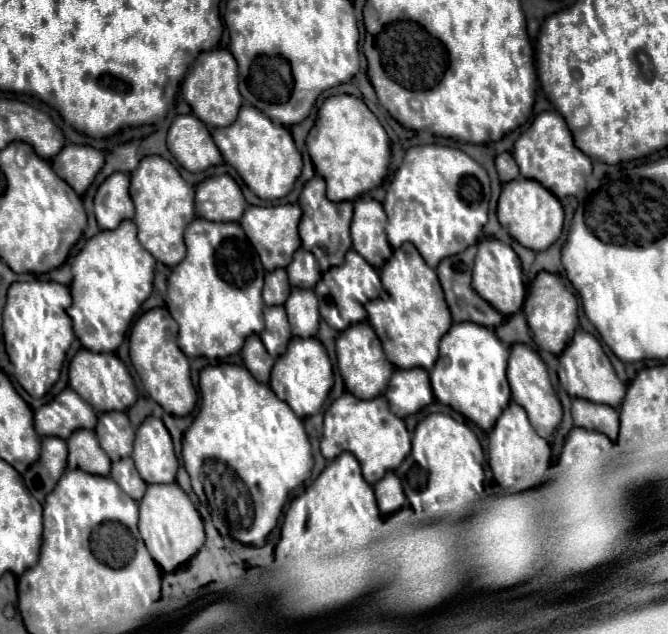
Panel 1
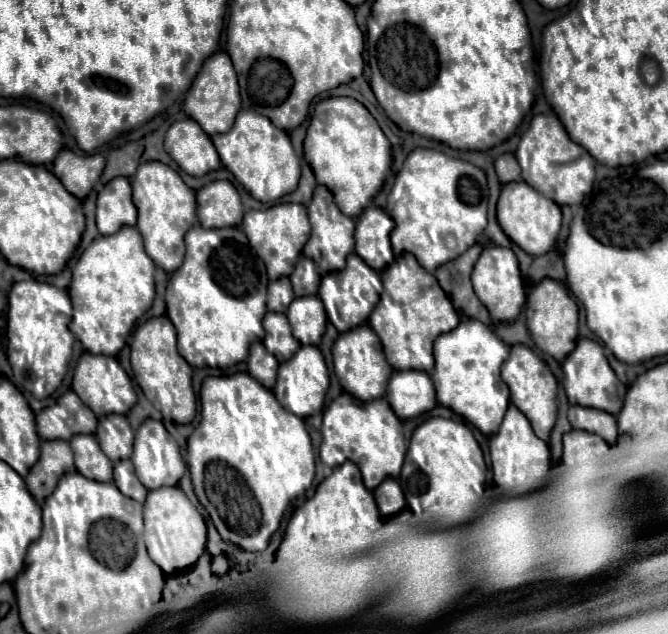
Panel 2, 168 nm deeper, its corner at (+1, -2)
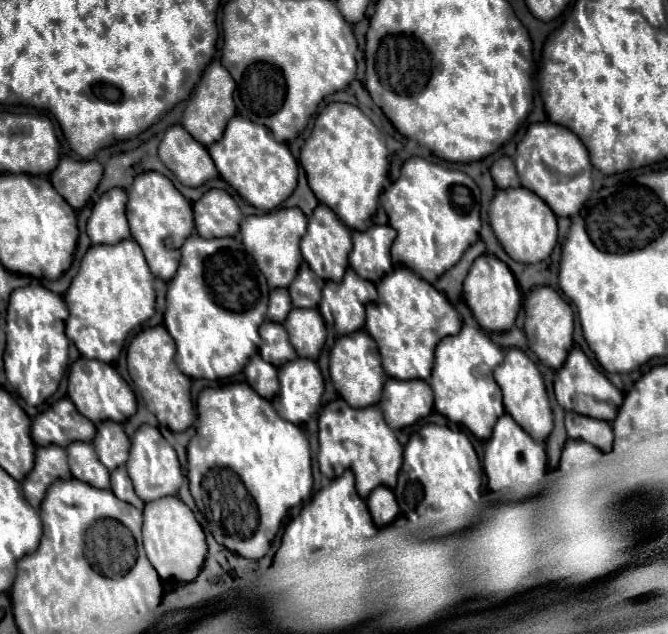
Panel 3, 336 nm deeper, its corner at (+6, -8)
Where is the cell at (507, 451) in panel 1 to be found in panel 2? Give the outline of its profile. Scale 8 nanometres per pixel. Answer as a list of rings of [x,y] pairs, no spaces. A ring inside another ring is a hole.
[[[513,404],[509,406],[509,410],[505,414],[499,432],[491,436],[489,450],[491,450],[493,480],[497,482],[497,486],[507,488],[509,492],[515,490],[515,492],[523,494],[523,492],[535,490],[535,488],[539,488],[539,484],[545,480],[545,476],[549,472],[549,464],[551,464],[549,446],[541,438],[535,436],[525,414]]]

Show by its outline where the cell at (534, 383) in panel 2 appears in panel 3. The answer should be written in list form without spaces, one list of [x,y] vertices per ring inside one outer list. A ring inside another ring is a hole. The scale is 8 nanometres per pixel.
[[[508,348],[504,362],[498,368],[494,368],[494,380],[498,382],[502,390],[506,412],[514,416],[514,420],[518,420],[518,424],[522,424],[522,428],[530,432],[534,440],[538,440],[538,444],[544,444],[548,434],[552,432],[552,408],[550,408],[550,400],[544,388],[544,380],[536,364],[522,350]]]

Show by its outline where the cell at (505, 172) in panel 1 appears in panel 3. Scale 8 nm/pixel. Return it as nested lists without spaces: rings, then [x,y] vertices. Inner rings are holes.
[[[508,156],[498,158],[492,164],[490,172],[492,172],[492,178],[494,178],[498,188],[518,188],[520,186],[520,178],[518,178],[518,172],[516,172],[516,166]]]

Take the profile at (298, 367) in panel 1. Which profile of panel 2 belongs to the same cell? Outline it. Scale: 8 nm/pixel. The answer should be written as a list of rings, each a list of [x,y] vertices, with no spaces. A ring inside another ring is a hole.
[[[301,346],[293,354],[293,358],[289,358],[287,362],[279,366],[277,384],[273,388],[273,394],[283,408],[287,408],[299,418],[309,418],[323,410],[327,388],[329,388],[329,370],[325,366],[323,354],[319,352],[317,346]]]

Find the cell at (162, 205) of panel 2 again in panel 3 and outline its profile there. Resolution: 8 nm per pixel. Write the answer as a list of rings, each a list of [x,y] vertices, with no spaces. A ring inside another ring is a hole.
[[[144,172],[136,176],[132,188],[128,190],[126,216],[128,216],[132,238],[144,250],[152,274],[168,282],[178,270],[182,242],[194,232],[192,202],[188,202],[164,174]]]

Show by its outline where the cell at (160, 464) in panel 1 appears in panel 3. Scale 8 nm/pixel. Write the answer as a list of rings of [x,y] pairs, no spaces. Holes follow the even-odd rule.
[[[142,424],[132,436],[132,448],[130,448],[130,458],[126,462],[126,469],[134,484],[134,490],[142,502],[158,500],[162,496],[174,496],[180,484],[184,482],[184,474],[174,448],[164,440],[158,428],[148,424]]]

